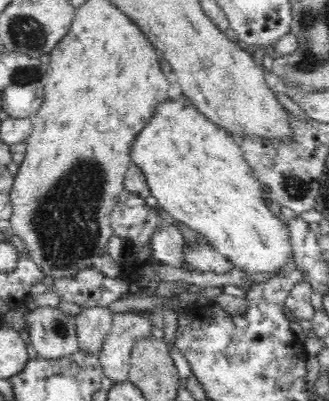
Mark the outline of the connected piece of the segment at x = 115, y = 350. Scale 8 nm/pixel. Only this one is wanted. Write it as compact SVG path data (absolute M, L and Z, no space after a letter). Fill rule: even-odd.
M114 311L112 332L106 337L99 354L103 374L112 382L124 382L129 378L132 346L138 338L152 338L154 324L150 316L132 312Z

